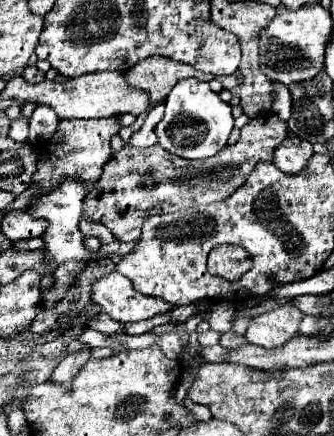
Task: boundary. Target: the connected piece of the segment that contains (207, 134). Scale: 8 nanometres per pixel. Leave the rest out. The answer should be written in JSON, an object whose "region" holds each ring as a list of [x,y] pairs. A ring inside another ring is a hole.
{"region":[[[198,79],[180,81],[166,99],[166,115],[156,127],[158,143],[178,157],[184,159],[208,159],[214,157],[228,145],[228,137],[234,129],[232,107],[224,103],[218,93],[210,89],[208,83]],[[192,123],[198,123],[198,129],[188,129]]]}

